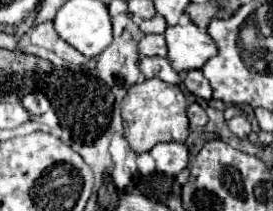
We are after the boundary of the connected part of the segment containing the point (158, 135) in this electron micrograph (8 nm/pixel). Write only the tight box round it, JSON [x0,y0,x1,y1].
[121,79,189,153]

